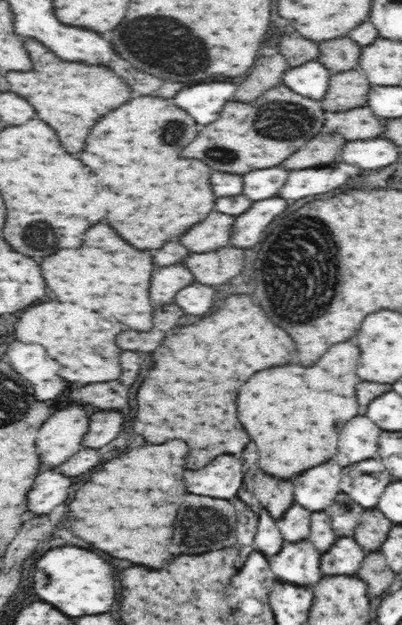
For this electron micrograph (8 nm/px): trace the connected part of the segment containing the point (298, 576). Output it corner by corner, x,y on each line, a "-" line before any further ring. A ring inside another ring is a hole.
284,540
284,545
273,556
267,556
271,570
280,581
296,585
314,585
322,577
321,553
310,540
298,543

